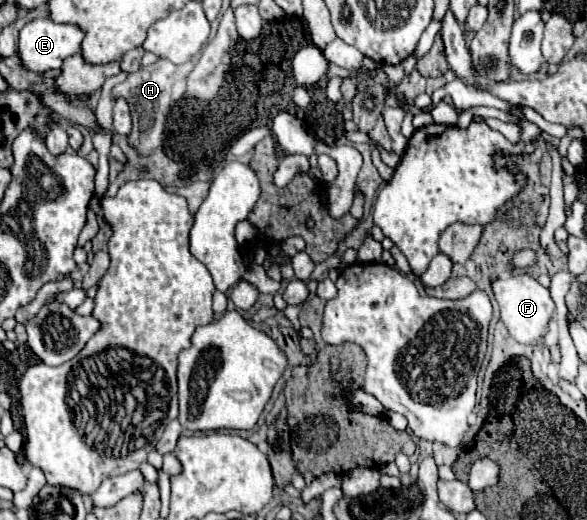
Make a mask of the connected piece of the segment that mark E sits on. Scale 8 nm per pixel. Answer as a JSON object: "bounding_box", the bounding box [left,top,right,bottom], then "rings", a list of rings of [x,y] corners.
{"bounding_box":[18,19,82,73],"rings":[[[34,19],[20,31],[18,57],[22,67],[34,73],[60,69],[62,59],[80,51],[82,31],[74,25],[54,23],[52,19]]]}

